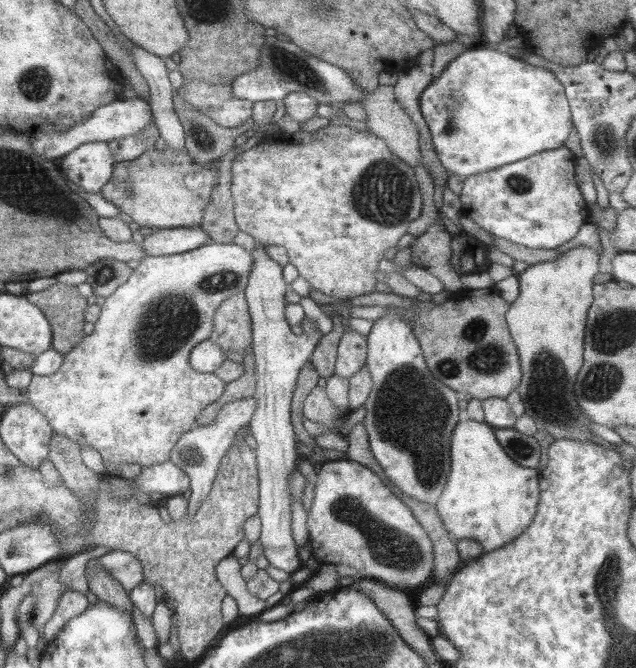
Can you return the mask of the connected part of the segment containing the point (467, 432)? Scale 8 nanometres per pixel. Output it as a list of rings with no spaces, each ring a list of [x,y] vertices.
[[[461,418],[451,444],[451,471],[448,475],[446,489],[435,504],[443,525],[457,542],[465,538],[478,541],[485,553],[498,550],[513,541],[533,521],[540,499],[540,474],[536,469],[526,469],[512,461],[502,449],[490,424],[478,423],[468,418]]]

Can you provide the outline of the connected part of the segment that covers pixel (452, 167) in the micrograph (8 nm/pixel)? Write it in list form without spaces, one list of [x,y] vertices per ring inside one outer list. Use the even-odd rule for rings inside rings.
[[[491,45],[466,49],[447,65],[440,78],[433,80],[420,94],[420,108],[432,135],[434,150],[450,174],[465,179],[543,150],[560,148],[570,136],[574,127],[571,106],[565,87],[554,72],[499,52]]]

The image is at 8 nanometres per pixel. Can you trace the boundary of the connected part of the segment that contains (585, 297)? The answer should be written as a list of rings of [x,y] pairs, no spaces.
[[[580,245],[551,261],[528,265],[522,273],[517,274],[519,295],[506,313],[507,325],[519,350],[523,370],[518,388],[525,404],[525,413],[534,419],[538,431],[549,434],[556,440],[592,442],[594,437],[589,430],[589,425],[594,423],[578,406],[573,390],[577,374],[583,365],[587,314],[594,300],[594,276],[600,272],[598,260],[599,254],[595,249]]]

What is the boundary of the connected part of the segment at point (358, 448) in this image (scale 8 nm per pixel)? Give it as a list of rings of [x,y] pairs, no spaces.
[[[358,422],[350,434],[346,437],[346,440],[349,443],[348,451],[345,453],[346,458],[353,462],[358,462],[370,470],[374,470],[378,476],[382,476],[382,480],[386,482],[386,474],[384,474],[384,469],[380,467],[378,461],[374,457],[372,450],[370,449],[369,438],[364,428],[363,422]]]

